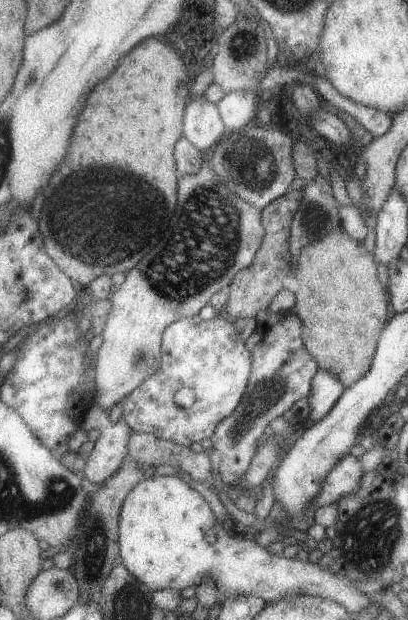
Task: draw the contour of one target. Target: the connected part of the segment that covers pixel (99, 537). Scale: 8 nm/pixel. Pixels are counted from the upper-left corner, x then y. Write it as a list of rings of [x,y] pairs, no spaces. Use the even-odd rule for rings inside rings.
[[[126,459],[120,469],[106,480],[106,484],[88,495],[79,525],[75,529],[75,545],[70,551],[71,570],[77,581],[80,602],[96,603],[101,589],[114,565],[121,563],[118,545],[118,515],[126,494],[145,478],[145,472],[134,460]]]

